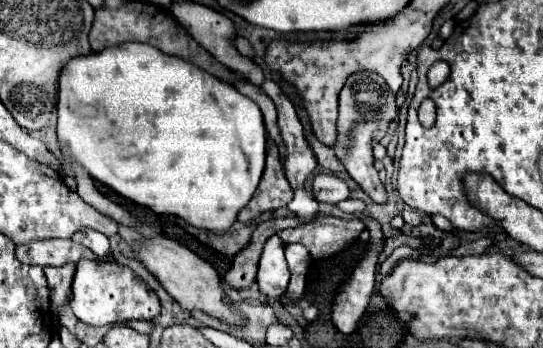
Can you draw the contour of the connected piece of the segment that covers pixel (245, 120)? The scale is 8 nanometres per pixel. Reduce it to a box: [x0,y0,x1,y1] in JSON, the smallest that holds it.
[58,43,266,233]

